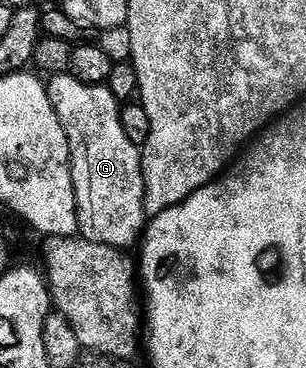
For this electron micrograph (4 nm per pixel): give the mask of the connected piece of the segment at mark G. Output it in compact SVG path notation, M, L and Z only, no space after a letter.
M71 72L61 73L53 76L47 82L48 98L52 100L54 111L58 115L58 119L62 123L62 127L66 131L66 139L70 147L70 159L72 160L72 178L74 179L74 191L76 192L76 210L78 211L78 219L80 220L79 236L84 237L87 241L94 243L102 243L103 245L111 245L121 251L127 250L127 245L132 240L137 240L138 234L141 234L146 227L146 214L144 211L144 181L143 181L143 163L141 161L141 146L135 145L130 139L130 135L126 135L126 131L122 125L120 118L121 102L116 102L116 97L107 89L107 84L88 85L85 81L80 81L77 77L72 76Z

